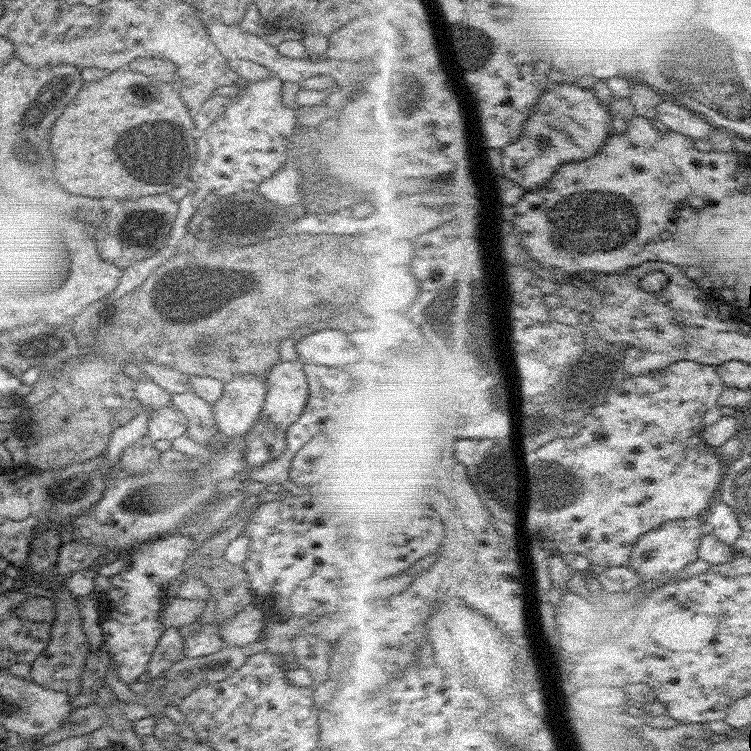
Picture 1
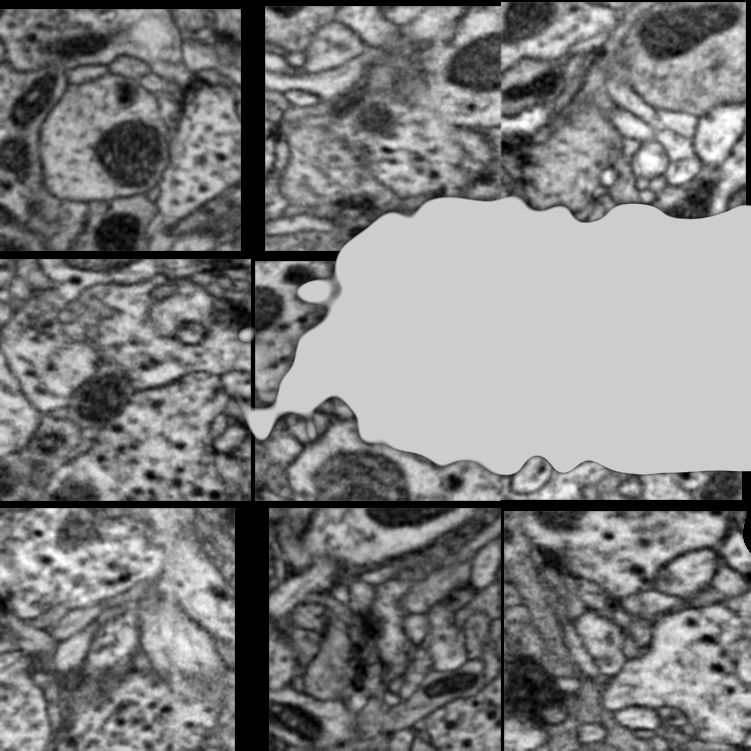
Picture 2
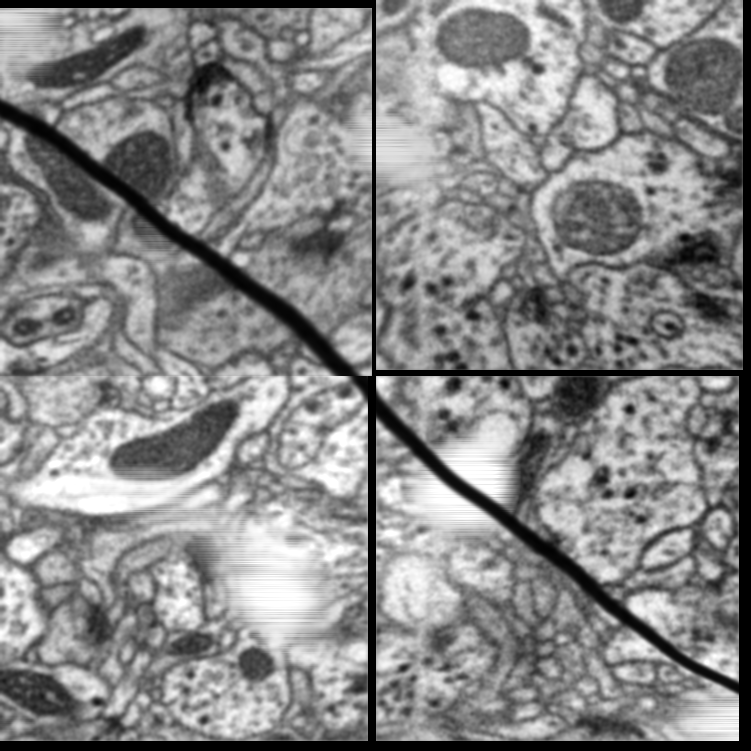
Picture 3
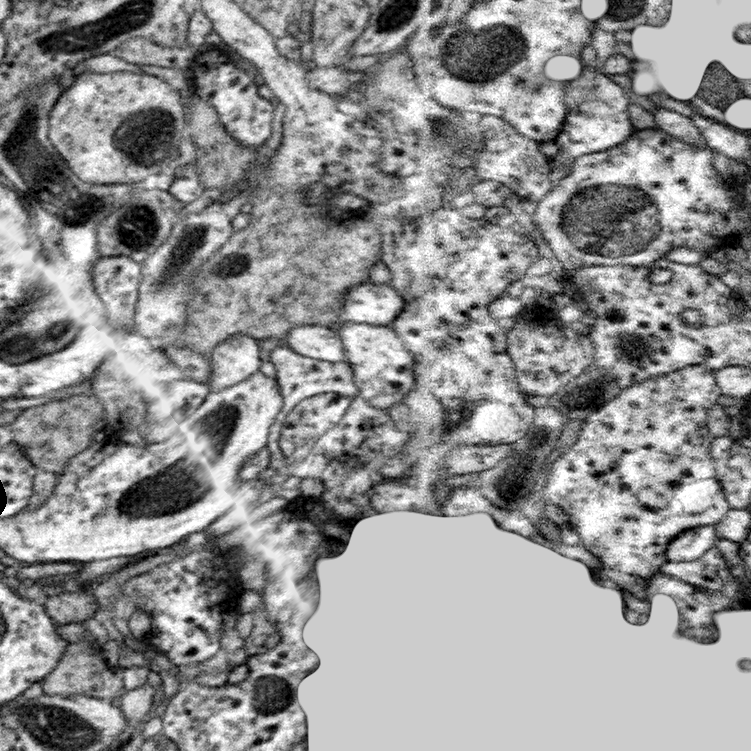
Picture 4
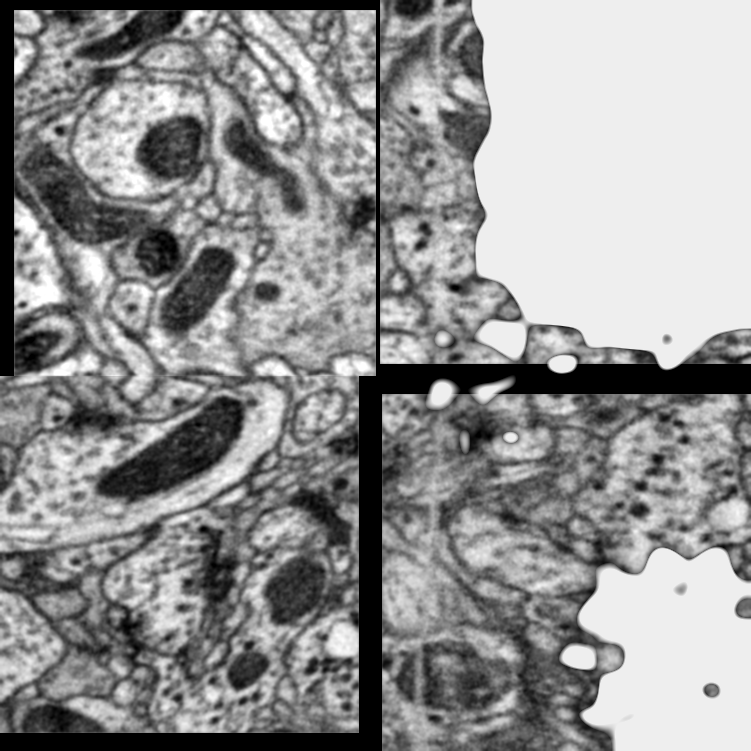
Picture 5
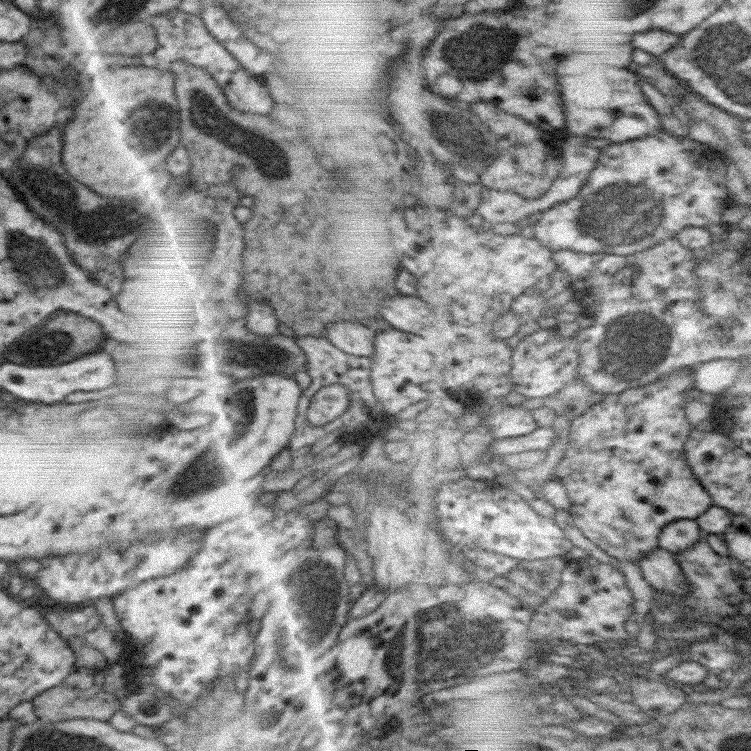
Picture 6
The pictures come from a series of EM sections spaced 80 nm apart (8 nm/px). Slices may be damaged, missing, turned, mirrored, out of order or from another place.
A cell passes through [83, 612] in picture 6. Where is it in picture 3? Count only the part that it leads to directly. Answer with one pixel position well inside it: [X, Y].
[53, 568]

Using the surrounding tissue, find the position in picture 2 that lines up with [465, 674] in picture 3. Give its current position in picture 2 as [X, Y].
[220, 709]

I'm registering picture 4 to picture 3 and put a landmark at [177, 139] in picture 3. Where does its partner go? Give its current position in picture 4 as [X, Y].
[182, 115]

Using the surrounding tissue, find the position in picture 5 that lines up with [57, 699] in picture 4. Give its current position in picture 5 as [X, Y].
[50, 696]

